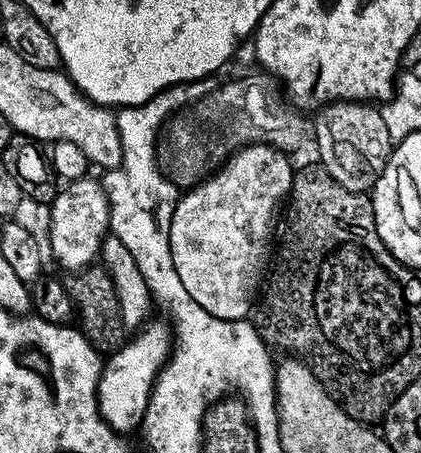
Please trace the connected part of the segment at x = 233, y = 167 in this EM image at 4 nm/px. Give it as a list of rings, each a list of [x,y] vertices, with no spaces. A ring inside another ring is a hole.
[[[265,143],[244,145],[238,148],[218,170],[208,174],[202,183],[196,183],[190,188],[176,203],[169,229],[173,265],[177,265],[177,277],[181,277],[181,285],[185,285],[189,297],[193,297],[193,301],[197,301],[197,305],[201,305],[205,313],[213,313],[213,317],[222,319],[247,319],[250,316],[251,306],[254,303],[256,306],[257,296],[260,294],[261,284],[269,267],[267,254],[270,251],[272,254],[273,251],[271,234],[274,231],[276,234],[277,231],[275,214],[278,211],[280,214],[285,200],[291,194],[293,166],[291,167],[287,159],[290,158],[275,145]]]

